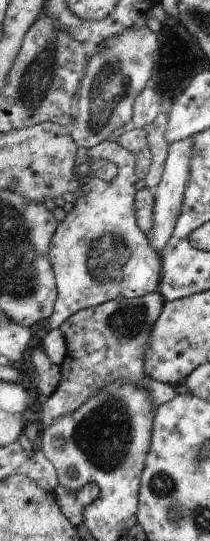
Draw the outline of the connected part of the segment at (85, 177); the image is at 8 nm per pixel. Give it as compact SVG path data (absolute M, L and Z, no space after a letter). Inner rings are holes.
M102 141L100 144L97 144L95 147L90 147L87 150L81 152L81 159L79 160L77 166L77 177L80 179L80 186L84 188L84 190L88 190L88 192L81 192L76 200L73 203L73 209L66 213L66 217L63 218L60 222L57 223L56 230L52 235L52 240L50 243L49 248L49 261L52 265L54 274L55 274L55 283L57 286L57 297L55 300L54 305L54 312L49 316L48 320L48 328L52 329L59 329L60 325L67 319L70 318L75 312L79 310L88 308L88 307L95 307L99 304L104 304L105 302L114 300L118 297L124 298L132 298L132 297L141 297L145 294L154 292L157 290L158 285L160 284L160 277L161 277L161 255L158 254L148 242L148 237L138 228L137 220L135 217L135 210L134 210L134 199L136 196L136 188L134 188L134 184L139 180L135 173L135 156L128 152L125 148L122 148L117 142L108 142ZM103 158L104 160L108 160L108 162L112 162L112 164L116 164L118 168L118 174L116 178L109 182L105 182L102 179L98 179L94 176L91 172L89 160L96 160Z

